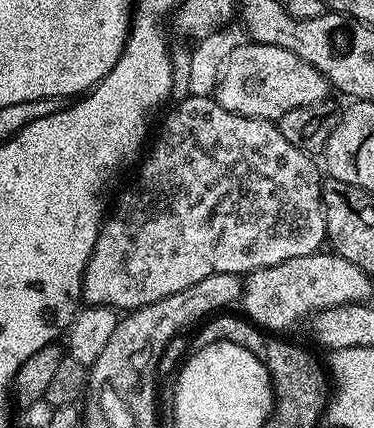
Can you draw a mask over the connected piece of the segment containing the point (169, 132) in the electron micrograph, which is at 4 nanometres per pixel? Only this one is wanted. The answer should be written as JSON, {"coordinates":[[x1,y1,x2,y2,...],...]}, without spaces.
{"coordinates":[[190,94,177,103,167,114,154,145,152,140,145,149,144,159,136,168,138,177,135,178,134,185,122,197,117,197,118,205,116,200,102,221,102,229,98,231,96,246,92,250,92,258,88,258,88,266,82,279,82,299,86,304,103,304,115,310,143,308,152,302,160,302,160,298,168,298,180,290,188,290,188,286,196,286,196,282,209,278,211,274,249,274,261,268,276,266,280,262,288,262,288,258,312,254,323,247,326,240,326,219,322,209,324,176,319,165,318,168,314,165,315,157,311,153,292,146,292,142,288,142,288,138,280,134,277,123,224,110,224,106,220,106,217,99,209,95]]}

